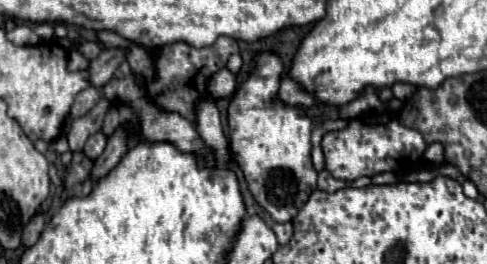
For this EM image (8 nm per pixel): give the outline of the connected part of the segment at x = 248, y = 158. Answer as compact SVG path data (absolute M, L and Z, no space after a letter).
M262 53L258 57L256 71L242 83L228 107L230 123L230 149L240 165L248 189L254 199L272 215L278 223L288 223L296 217L304 201L316 189L316 169L310 159L310 133L312 121L302 117L302 107L288 107L274 103L280 73L284 65L276 55Z

